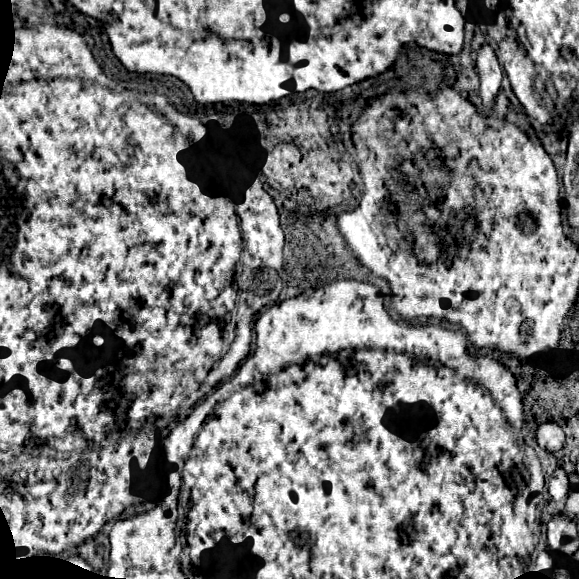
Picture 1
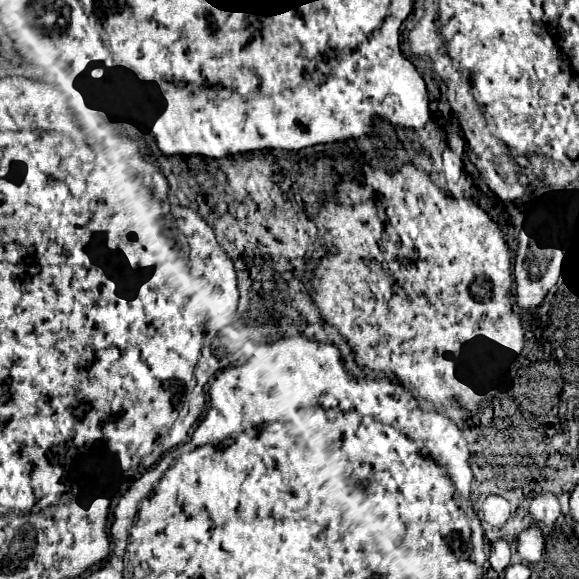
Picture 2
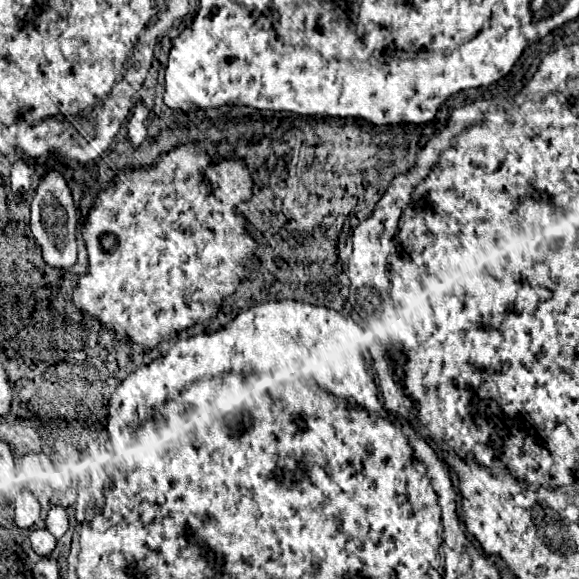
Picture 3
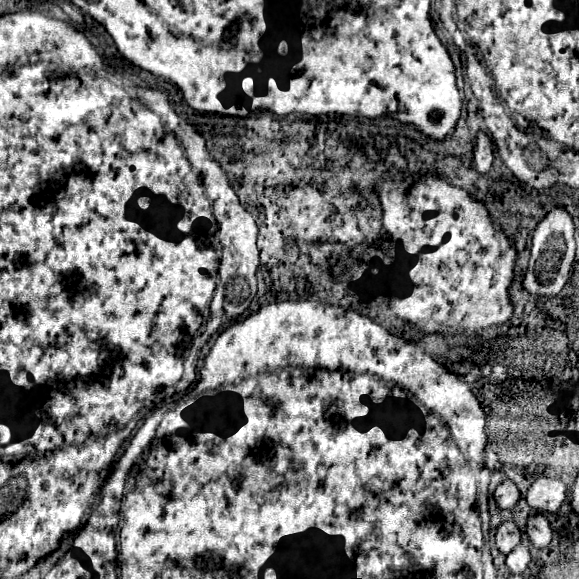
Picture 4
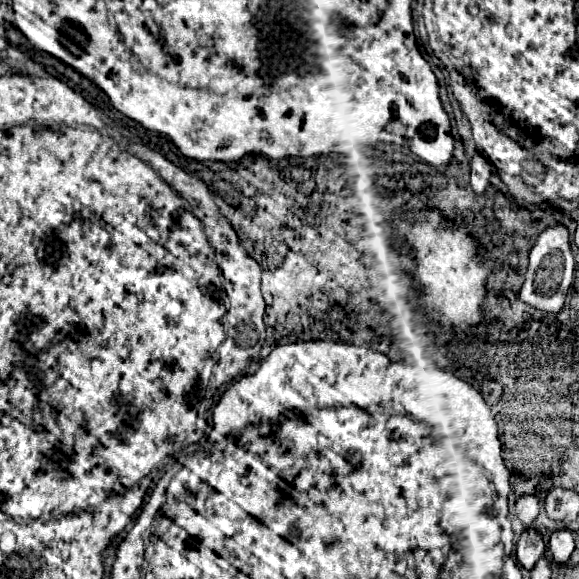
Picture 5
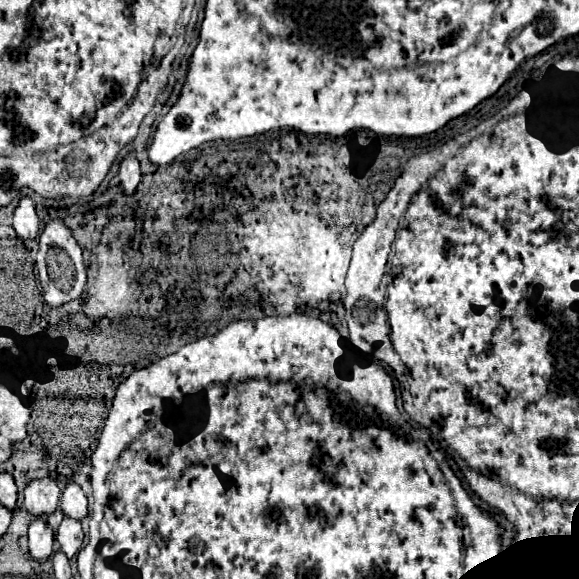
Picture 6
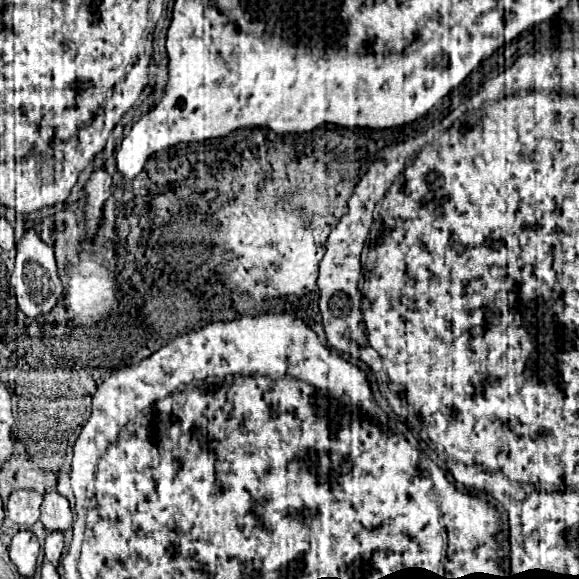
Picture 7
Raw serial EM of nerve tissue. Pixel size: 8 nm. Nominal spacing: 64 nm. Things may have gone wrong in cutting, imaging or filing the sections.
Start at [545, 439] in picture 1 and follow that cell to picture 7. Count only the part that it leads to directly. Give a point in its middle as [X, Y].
[55, 512]

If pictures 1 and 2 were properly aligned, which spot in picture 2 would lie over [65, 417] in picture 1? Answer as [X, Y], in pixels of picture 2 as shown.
[17, 471]

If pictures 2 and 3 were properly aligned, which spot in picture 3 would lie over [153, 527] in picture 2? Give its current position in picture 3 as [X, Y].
[414, 493]

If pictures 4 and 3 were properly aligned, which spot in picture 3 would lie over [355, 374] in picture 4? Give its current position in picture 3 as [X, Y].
[241, 374]

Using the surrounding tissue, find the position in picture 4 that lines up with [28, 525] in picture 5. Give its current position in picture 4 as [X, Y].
[7, 465]

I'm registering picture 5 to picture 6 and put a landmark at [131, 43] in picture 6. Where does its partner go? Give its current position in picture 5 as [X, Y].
[482, 56]

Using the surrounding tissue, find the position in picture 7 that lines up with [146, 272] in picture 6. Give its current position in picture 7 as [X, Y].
[120, 272]

